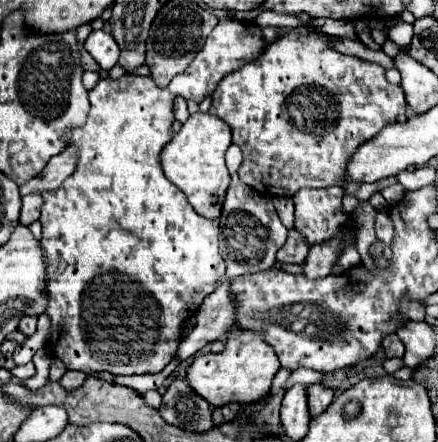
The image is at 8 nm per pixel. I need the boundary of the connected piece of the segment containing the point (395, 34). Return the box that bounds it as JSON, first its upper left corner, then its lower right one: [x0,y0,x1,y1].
[390,22,412,47]

